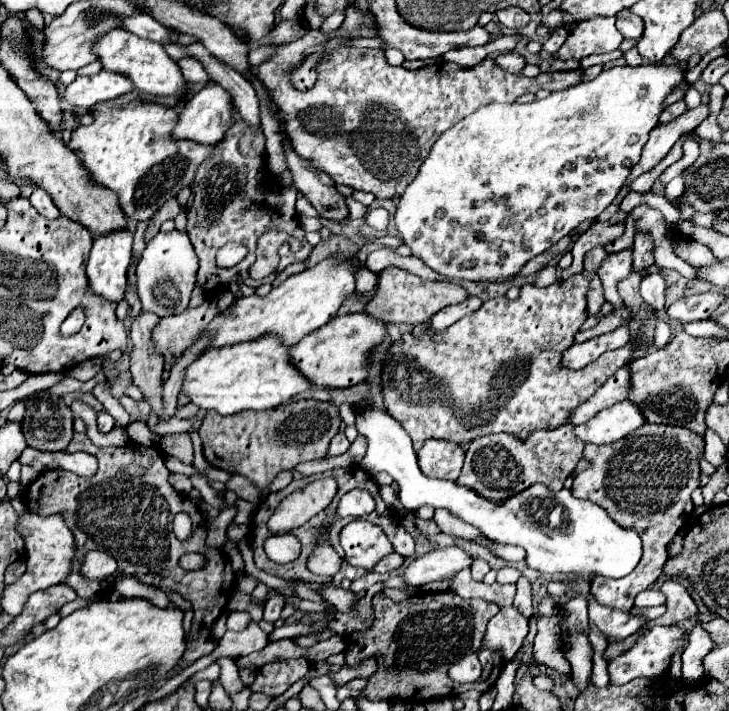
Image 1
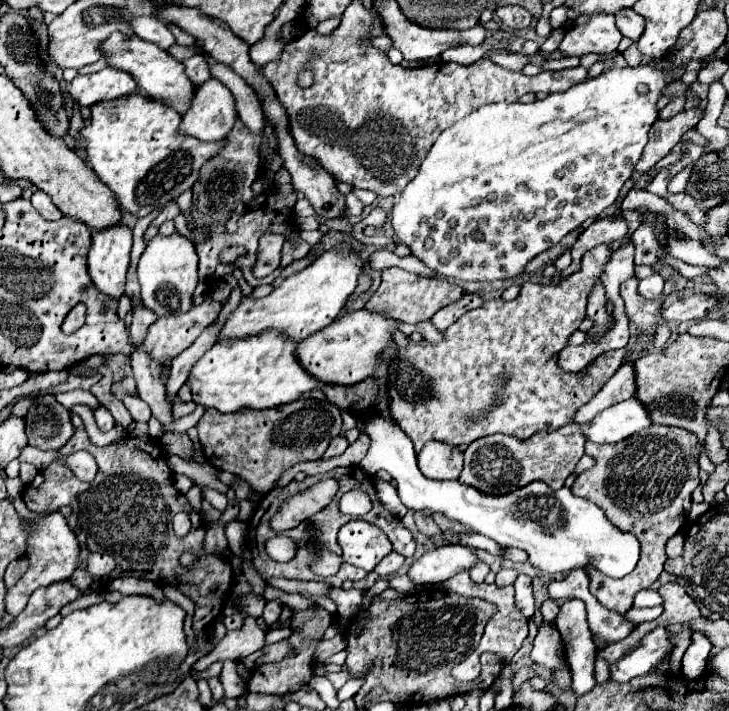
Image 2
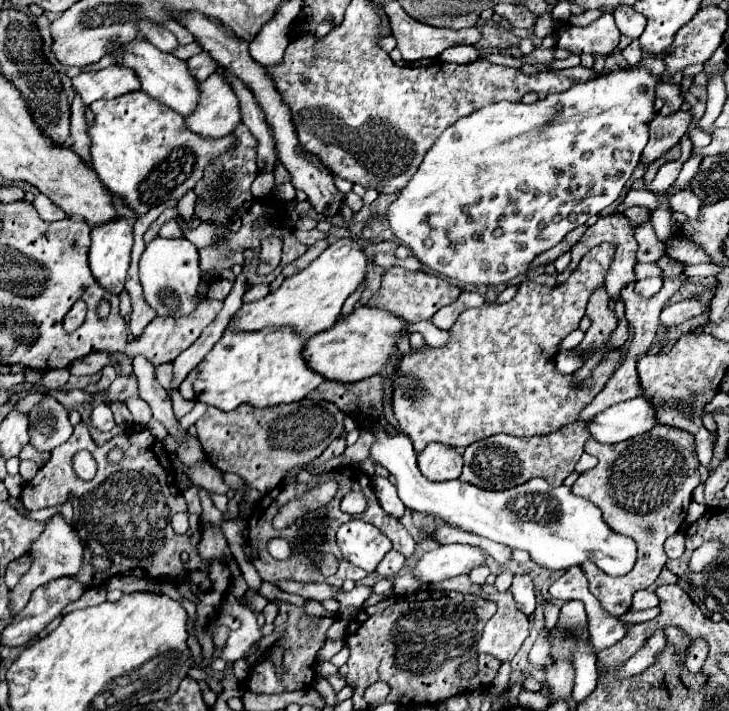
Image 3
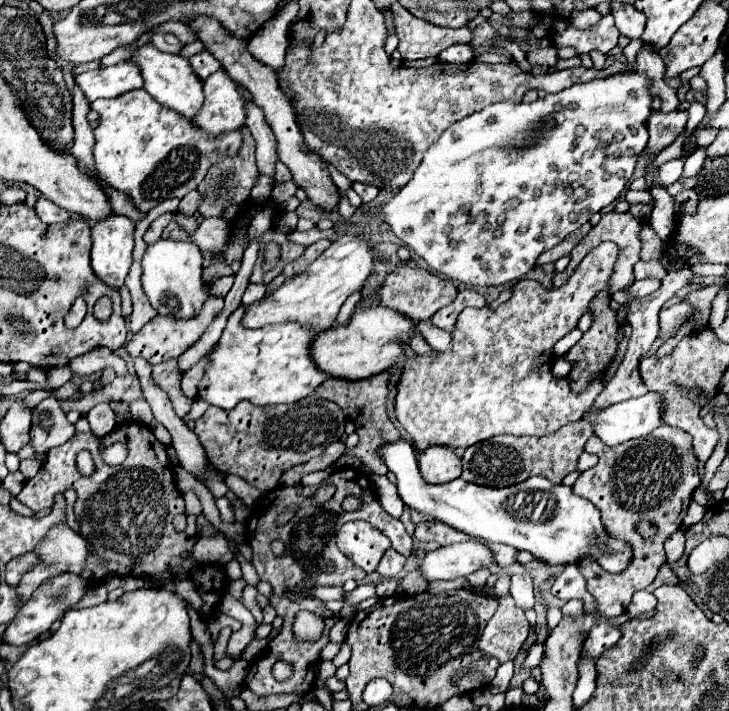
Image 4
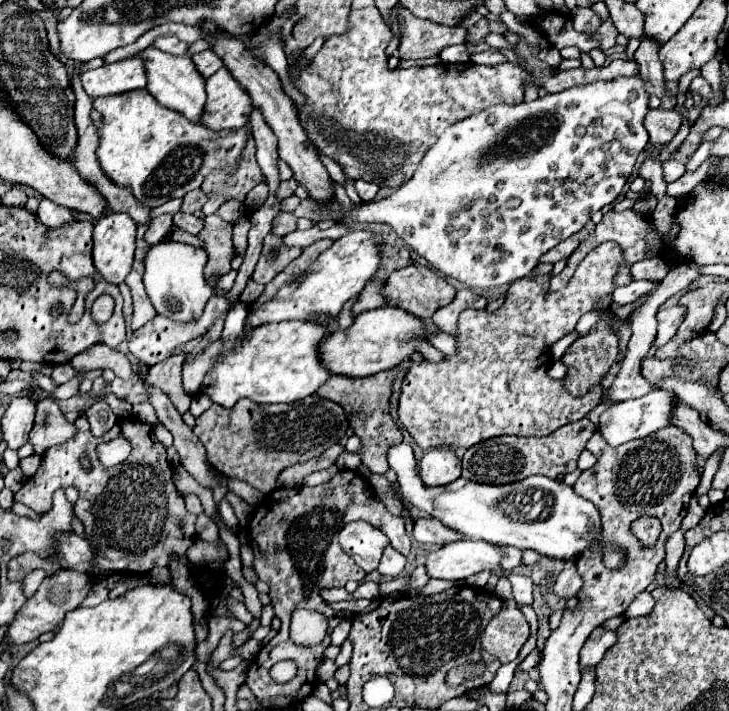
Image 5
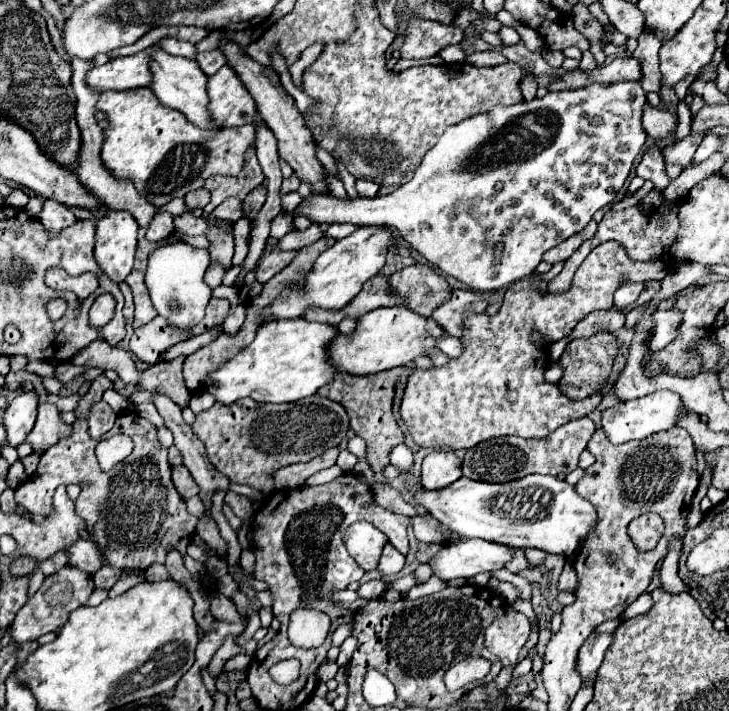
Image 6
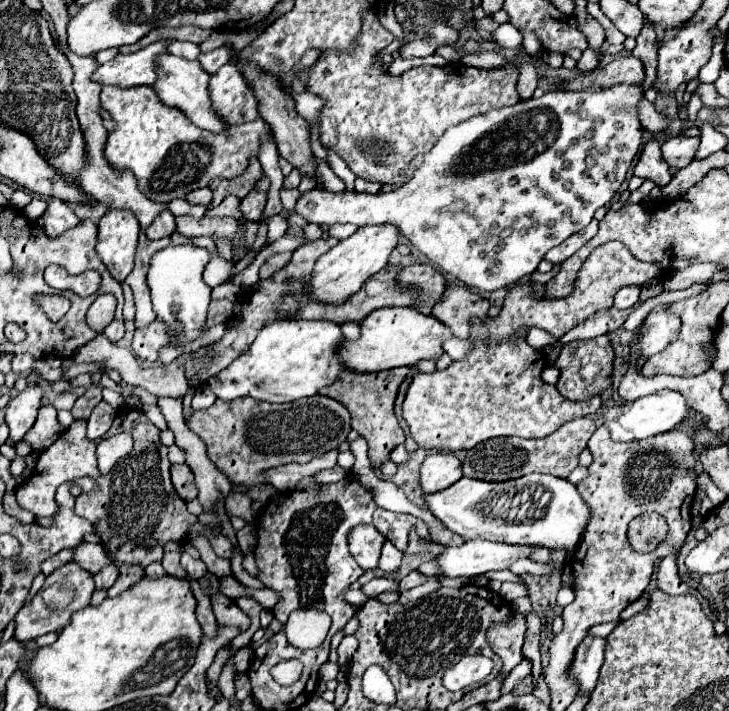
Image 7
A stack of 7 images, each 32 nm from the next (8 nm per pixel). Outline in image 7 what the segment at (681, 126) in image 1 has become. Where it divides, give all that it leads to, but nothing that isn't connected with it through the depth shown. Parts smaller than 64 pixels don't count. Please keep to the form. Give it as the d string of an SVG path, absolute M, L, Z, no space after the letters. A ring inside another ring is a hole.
M640 98L640 104L638 104L638 116L640 116L640 122L646 130L650 130L652 134L658 134L658 132L664 132L668 128L668 122L662 114L658 114L654 110L654 104L648 102L646 98Z

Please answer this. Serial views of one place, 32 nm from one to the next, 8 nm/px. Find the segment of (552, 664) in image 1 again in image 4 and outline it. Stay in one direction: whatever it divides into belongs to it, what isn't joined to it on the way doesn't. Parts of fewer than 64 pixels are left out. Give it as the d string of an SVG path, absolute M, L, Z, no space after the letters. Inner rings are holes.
M534 644L534 646L530 648L526 660L524 660L524 668L534 668L534 666L538 666L538 664L542 662L542 658L544 658L544 646L542 646L542 644Z

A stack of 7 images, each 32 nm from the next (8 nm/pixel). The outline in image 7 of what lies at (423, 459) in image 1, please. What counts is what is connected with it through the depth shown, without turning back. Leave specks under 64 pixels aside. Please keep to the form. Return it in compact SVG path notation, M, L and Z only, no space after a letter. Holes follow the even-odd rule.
M430 454L420 468L420 488L424 494L440 492L462 478L462 464L454 454Z

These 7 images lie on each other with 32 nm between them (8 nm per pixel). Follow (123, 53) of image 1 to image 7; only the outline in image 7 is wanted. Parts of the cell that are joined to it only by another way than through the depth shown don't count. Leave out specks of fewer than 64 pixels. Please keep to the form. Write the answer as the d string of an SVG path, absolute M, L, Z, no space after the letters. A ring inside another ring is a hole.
M164 54L158 58L158 80L154 82L154 90L158 92L164 104L180 108L196 126L214 134L222 134L230 126L224 124L224 120L220 120L216 112L212 112L212 104L210 104L212 100L208 96L208 80L210 80L210 74L204 72L200 62L190 62L172 54Z

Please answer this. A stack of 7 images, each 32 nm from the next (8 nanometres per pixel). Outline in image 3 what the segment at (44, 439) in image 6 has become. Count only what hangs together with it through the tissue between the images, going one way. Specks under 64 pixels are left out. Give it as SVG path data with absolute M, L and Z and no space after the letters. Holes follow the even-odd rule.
M34 408L30 410L30 444L40 452L50 452L52 448L64 444L74 432L74 426L68 420L68 412L64 410L46 410Z

